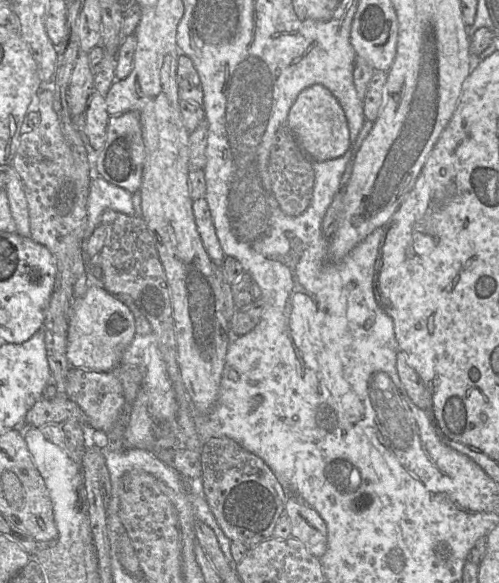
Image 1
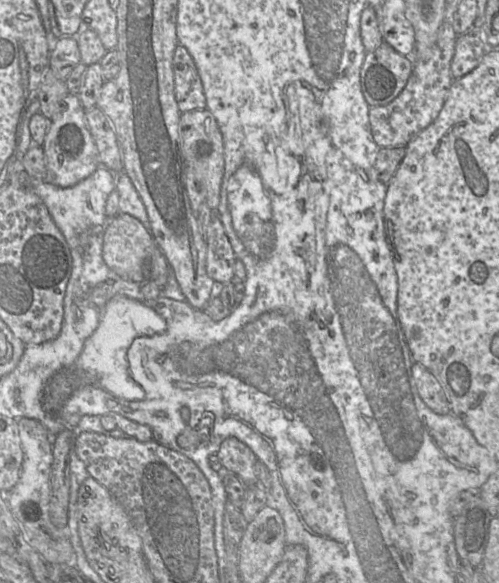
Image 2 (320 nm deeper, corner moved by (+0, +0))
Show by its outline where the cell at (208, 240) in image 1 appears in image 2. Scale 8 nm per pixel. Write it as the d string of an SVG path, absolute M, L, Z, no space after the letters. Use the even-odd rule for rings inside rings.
M217 213L206 232L207 272L217 283L225 284L235 279L236 256Z

